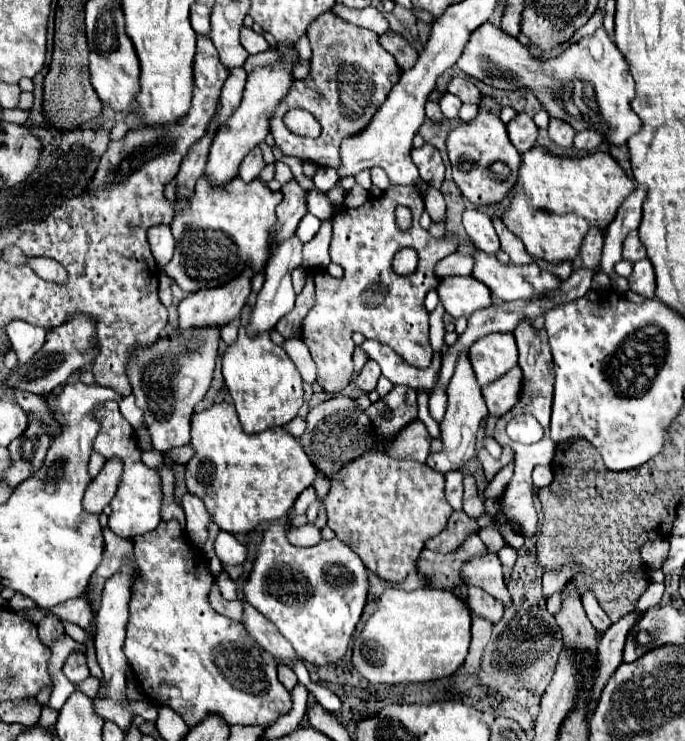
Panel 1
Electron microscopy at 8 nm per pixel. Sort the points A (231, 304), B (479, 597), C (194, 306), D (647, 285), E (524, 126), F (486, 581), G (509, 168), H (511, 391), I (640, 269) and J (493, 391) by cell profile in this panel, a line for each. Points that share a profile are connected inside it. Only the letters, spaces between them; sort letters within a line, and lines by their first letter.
A C
B
D I
E
F
G
H J

